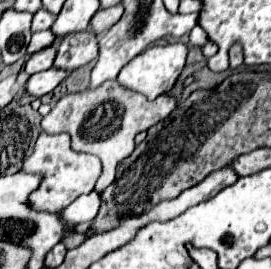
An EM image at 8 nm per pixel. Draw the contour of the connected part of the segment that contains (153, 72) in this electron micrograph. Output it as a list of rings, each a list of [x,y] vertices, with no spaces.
[[[181,42],[159,44],[137,54],[121,72],[119,84],[127,90],[135,90],[149,100],[165,94],[173,88],[187,58],[187,46]]]

